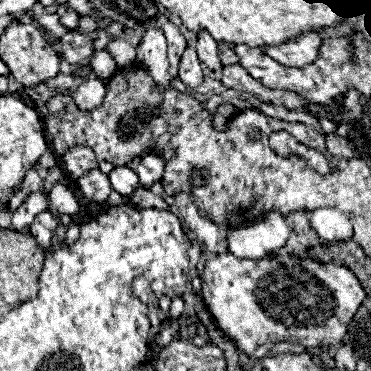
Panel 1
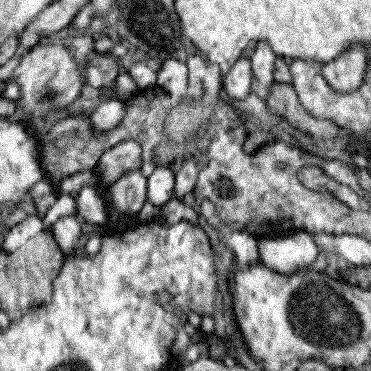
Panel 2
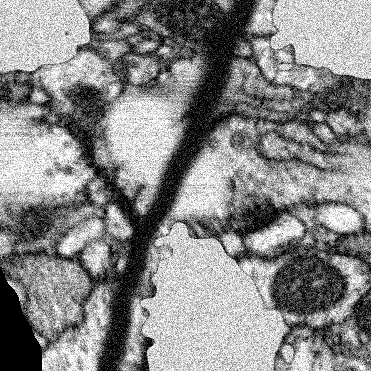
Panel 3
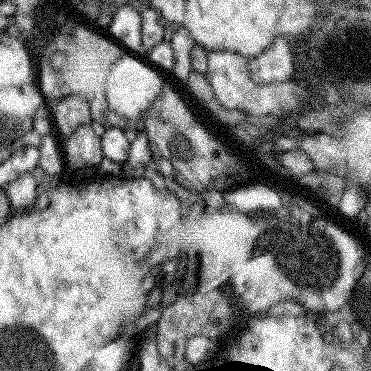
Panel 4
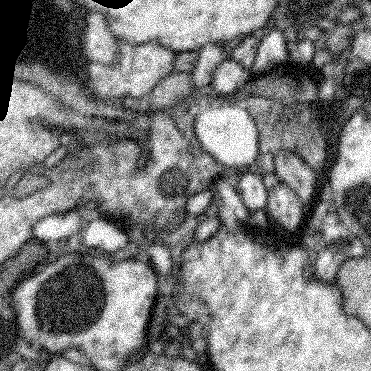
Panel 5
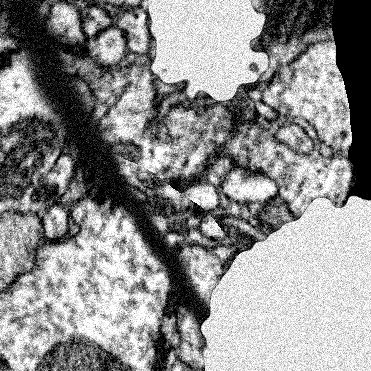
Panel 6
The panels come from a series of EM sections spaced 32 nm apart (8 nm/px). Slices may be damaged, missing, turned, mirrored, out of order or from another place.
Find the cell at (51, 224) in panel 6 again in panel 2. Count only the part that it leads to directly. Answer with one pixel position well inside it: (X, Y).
(67, 231)

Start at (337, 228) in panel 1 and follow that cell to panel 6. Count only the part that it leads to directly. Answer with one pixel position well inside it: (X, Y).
(241, 186)

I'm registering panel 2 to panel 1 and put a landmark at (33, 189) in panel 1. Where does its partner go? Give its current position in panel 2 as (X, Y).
(26, 211)

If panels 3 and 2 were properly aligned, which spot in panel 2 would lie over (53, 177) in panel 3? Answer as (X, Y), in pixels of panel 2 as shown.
(5, 174)

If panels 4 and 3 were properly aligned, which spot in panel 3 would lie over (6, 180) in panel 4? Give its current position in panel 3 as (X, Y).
(76, 252)

